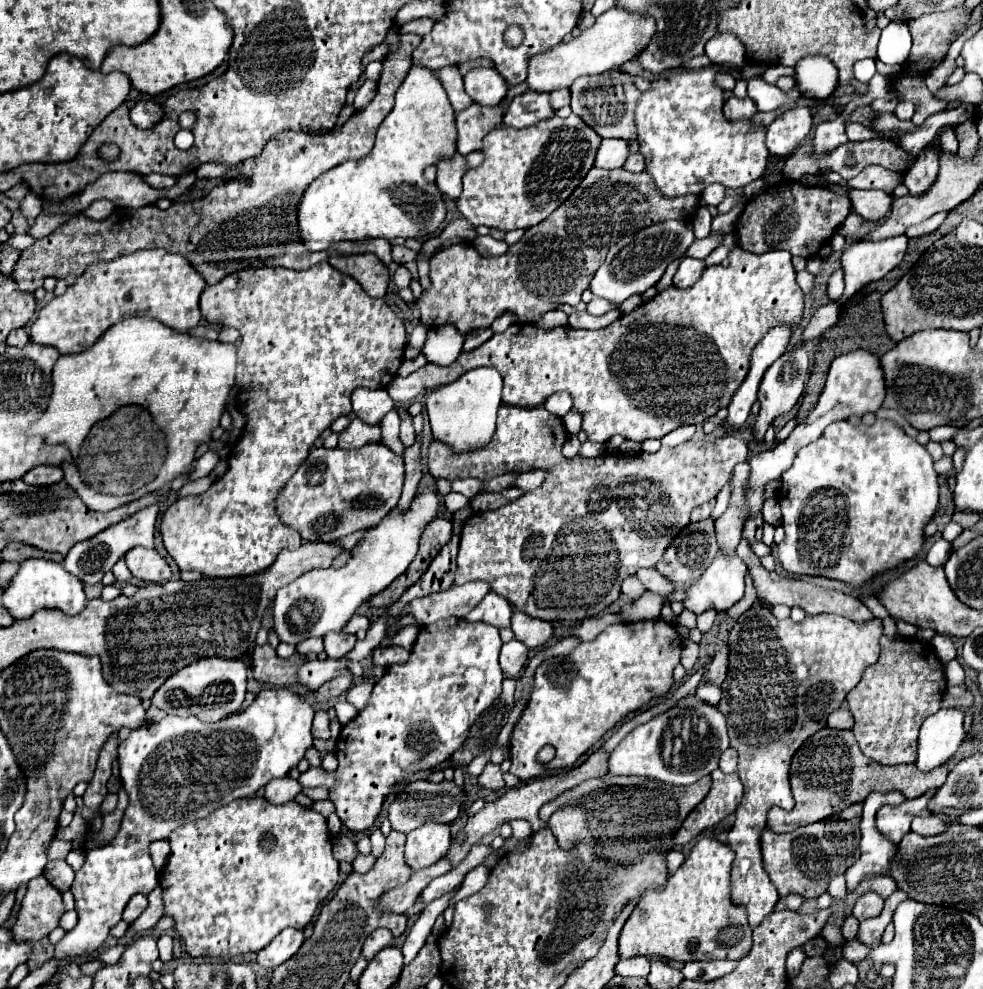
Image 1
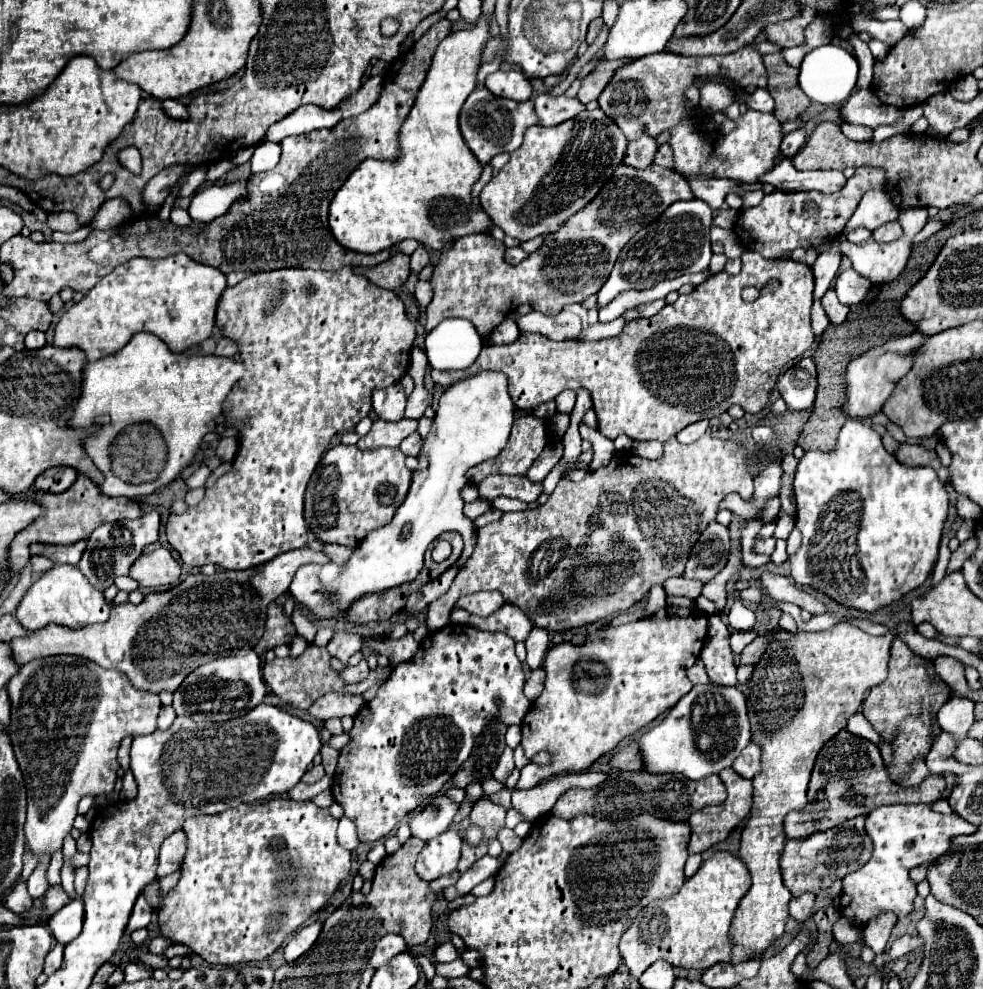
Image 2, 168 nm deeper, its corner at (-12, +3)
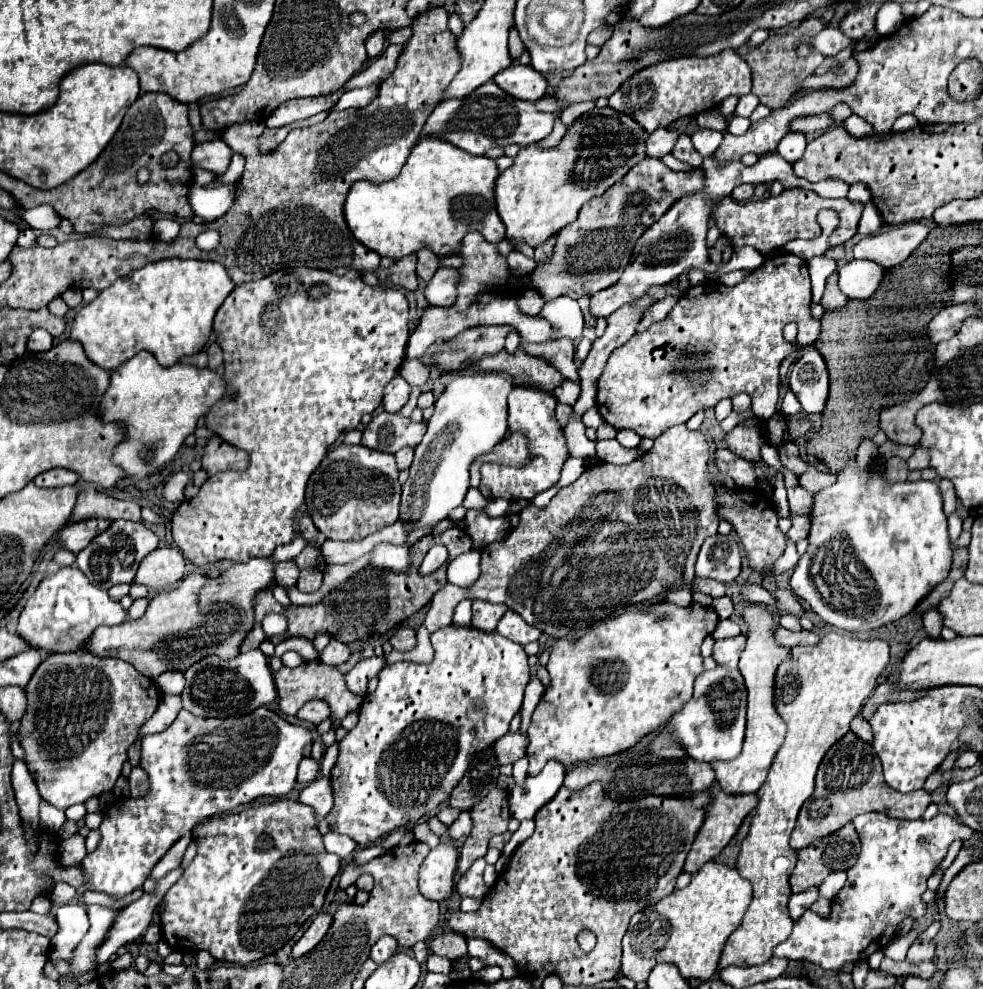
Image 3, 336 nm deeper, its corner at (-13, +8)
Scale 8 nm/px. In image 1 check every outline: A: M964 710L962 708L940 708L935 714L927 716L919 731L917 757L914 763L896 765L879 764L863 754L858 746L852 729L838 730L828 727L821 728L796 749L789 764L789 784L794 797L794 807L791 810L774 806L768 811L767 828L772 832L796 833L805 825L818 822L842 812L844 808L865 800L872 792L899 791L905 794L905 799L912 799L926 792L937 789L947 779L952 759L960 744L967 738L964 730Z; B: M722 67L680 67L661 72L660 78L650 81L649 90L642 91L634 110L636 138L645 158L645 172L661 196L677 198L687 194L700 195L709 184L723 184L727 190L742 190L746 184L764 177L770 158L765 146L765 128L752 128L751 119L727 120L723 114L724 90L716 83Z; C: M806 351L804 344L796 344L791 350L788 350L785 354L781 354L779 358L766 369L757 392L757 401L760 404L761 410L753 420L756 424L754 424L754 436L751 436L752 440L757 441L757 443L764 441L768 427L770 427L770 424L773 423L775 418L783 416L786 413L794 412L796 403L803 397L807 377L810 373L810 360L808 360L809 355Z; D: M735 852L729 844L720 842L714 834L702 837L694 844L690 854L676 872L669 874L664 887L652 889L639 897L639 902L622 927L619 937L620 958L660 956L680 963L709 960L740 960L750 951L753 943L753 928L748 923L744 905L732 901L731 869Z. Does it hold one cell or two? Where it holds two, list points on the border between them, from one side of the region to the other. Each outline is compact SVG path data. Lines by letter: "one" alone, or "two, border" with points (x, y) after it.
A: two, border (951, 762), (942, 763), (928, 770), (921, 770), (913, 764)
B: one
C: one
D: one

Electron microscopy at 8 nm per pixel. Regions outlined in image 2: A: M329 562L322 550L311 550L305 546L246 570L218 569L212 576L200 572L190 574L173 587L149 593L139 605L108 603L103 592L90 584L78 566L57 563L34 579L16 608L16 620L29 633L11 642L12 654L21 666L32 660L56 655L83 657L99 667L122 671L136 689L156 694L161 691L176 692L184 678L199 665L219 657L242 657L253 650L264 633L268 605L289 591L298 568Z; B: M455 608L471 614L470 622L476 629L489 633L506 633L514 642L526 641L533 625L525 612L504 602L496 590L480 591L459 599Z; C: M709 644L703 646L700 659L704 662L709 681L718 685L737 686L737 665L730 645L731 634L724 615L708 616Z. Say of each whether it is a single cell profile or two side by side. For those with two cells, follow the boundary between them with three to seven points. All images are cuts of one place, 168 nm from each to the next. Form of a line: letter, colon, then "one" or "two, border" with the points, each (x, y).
A: two, border (111, 604), (109, 616), (103, 622), (81, 628), (51, 623), (29, 632)
B: two, border (505, 602), (488, 616), (471, 616)
C: one

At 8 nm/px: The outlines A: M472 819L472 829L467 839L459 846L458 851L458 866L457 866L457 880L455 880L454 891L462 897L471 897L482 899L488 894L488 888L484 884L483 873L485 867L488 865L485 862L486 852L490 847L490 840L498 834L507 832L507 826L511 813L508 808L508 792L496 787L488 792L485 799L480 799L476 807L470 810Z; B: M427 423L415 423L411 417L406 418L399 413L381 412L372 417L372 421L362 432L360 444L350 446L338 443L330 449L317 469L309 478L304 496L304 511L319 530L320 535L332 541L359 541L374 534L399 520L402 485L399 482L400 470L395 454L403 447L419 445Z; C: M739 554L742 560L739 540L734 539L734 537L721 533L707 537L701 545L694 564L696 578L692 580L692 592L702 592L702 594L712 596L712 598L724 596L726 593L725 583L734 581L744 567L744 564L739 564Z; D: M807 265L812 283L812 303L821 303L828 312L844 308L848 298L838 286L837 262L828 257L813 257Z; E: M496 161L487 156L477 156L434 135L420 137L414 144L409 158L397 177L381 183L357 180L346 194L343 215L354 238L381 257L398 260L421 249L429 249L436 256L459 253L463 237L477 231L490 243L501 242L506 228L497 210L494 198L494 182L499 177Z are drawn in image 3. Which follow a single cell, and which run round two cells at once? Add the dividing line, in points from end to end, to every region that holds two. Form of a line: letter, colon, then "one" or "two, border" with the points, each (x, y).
A: two, border (482, 857), (478, 858), (462, 874), (457, 876)
B: two, border (360, 444), (362, 443), (367, 447), (380, 451), (387, 451), (394, 455)
C: two, border (696, 577), (708, 577), (724, 583)
D: two, border (836, 269), (825, 281), (820, 302)
E: one

